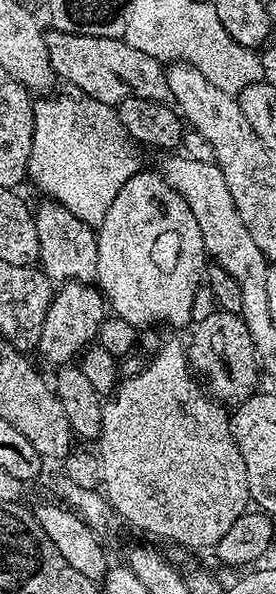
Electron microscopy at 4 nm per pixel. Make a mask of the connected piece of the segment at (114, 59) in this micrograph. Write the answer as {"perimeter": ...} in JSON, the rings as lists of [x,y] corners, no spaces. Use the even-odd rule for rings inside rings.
{"perimeter":[[[49,32],[46,47],[52,70],[57,78],[69,81],[73,90],[94,98],[104,105],[119,106],[122,99],[141,97],[167,102],[171,98],[165,66],[142,51],[134,51],[119,37],[91,37],[73,33]]]}

